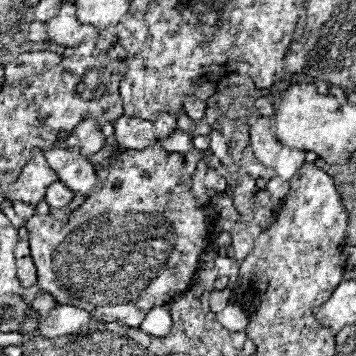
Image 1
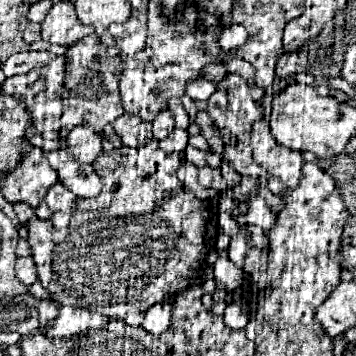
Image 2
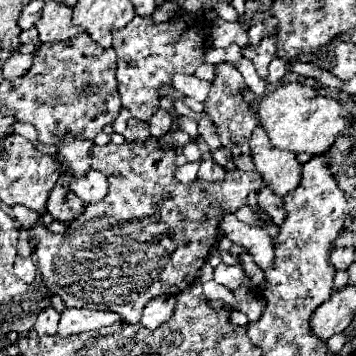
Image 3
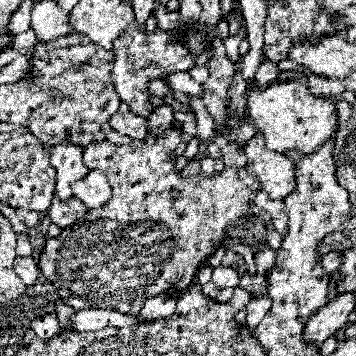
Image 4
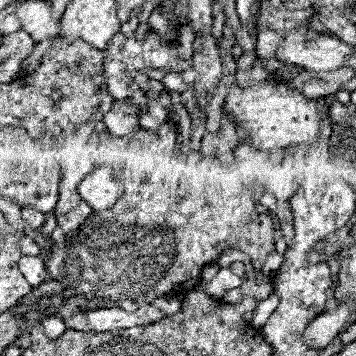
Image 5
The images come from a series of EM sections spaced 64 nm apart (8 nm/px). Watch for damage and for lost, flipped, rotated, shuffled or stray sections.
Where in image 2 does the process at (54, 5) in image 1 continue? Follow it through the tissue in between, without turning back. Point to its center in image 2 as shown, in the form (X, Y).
(38, 13)

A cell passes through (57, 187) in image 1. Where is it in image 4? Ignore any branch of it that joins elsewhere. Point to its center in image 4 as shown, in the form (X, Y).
(64, 214)

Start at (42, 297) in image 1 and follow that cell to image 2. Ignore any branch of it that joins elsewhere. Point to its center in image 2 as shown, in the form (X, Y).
(48, 309)

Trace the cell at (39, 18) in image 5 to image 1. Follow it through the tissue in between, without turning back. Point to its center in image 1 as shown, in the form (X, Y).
(66, 29)

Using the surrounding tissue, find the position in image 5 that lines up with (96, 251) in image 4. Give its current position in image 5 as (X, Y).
(102, 251)

